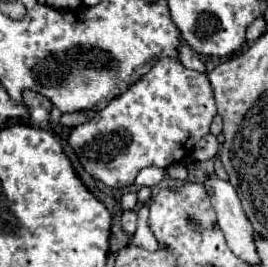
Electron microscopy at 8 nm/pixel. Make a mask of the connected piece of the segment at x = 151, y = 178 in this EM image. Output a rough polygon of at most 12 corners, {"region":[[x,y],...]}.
{"region":[[159,167],[139,171],[135,183],[139,187],[153,187],[165,171]]}

